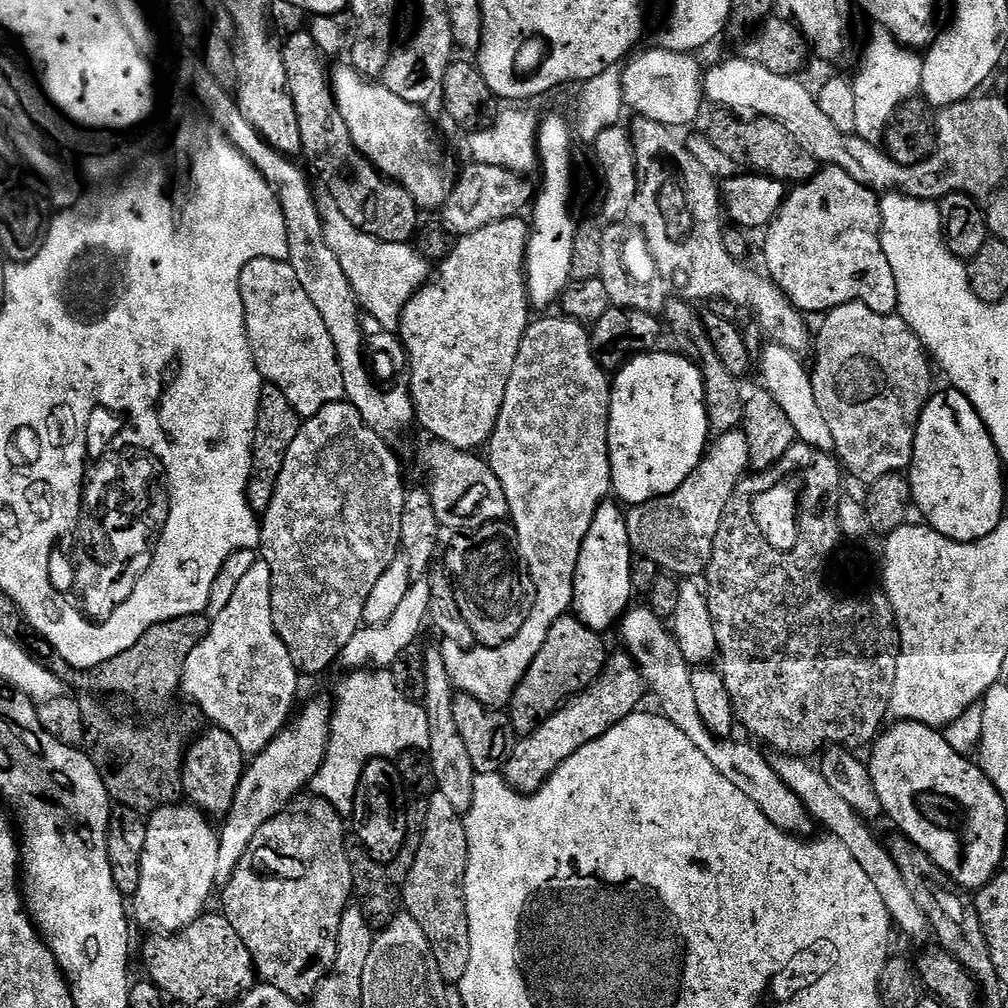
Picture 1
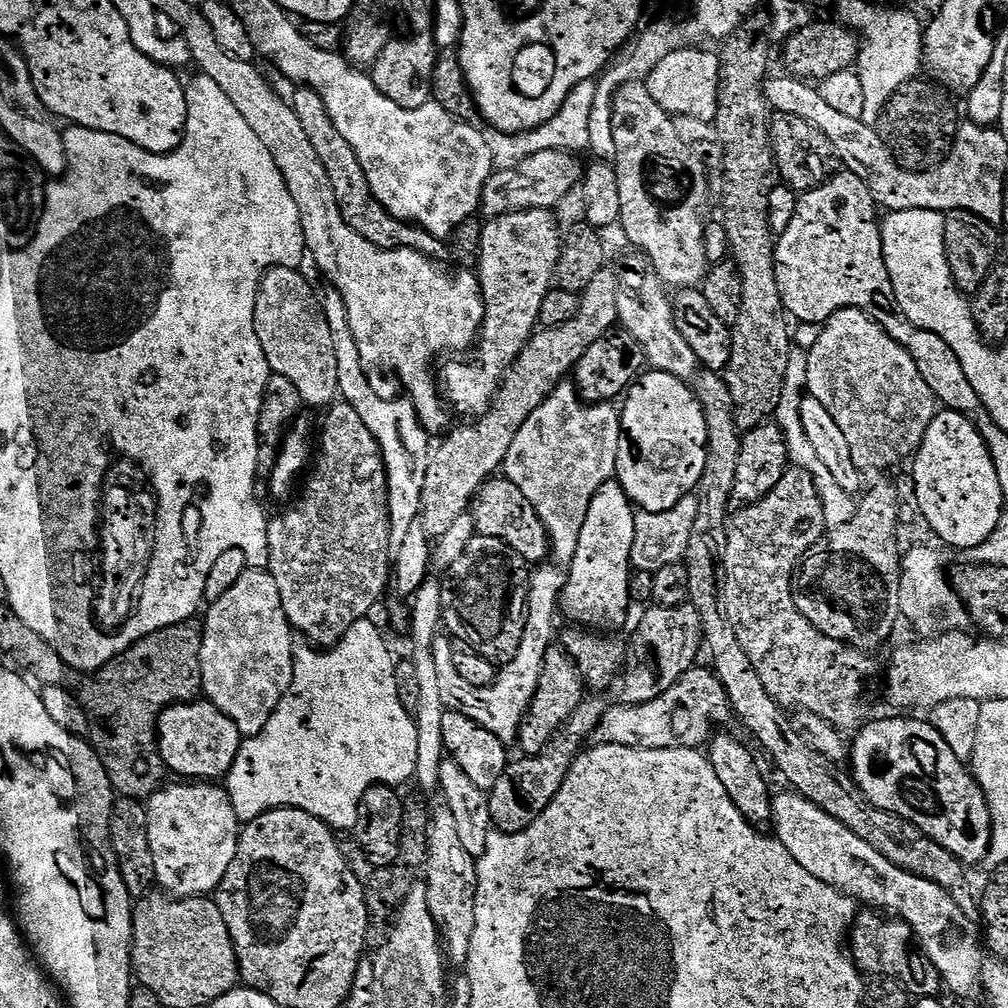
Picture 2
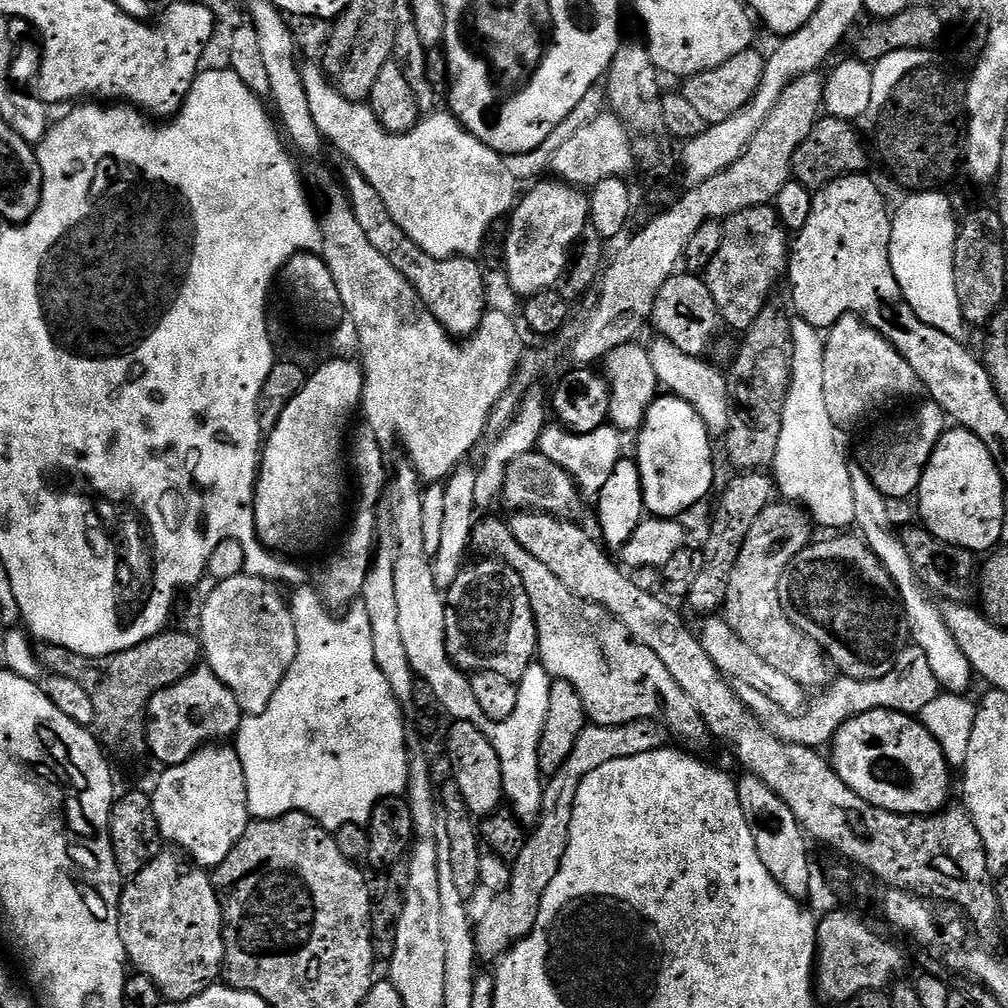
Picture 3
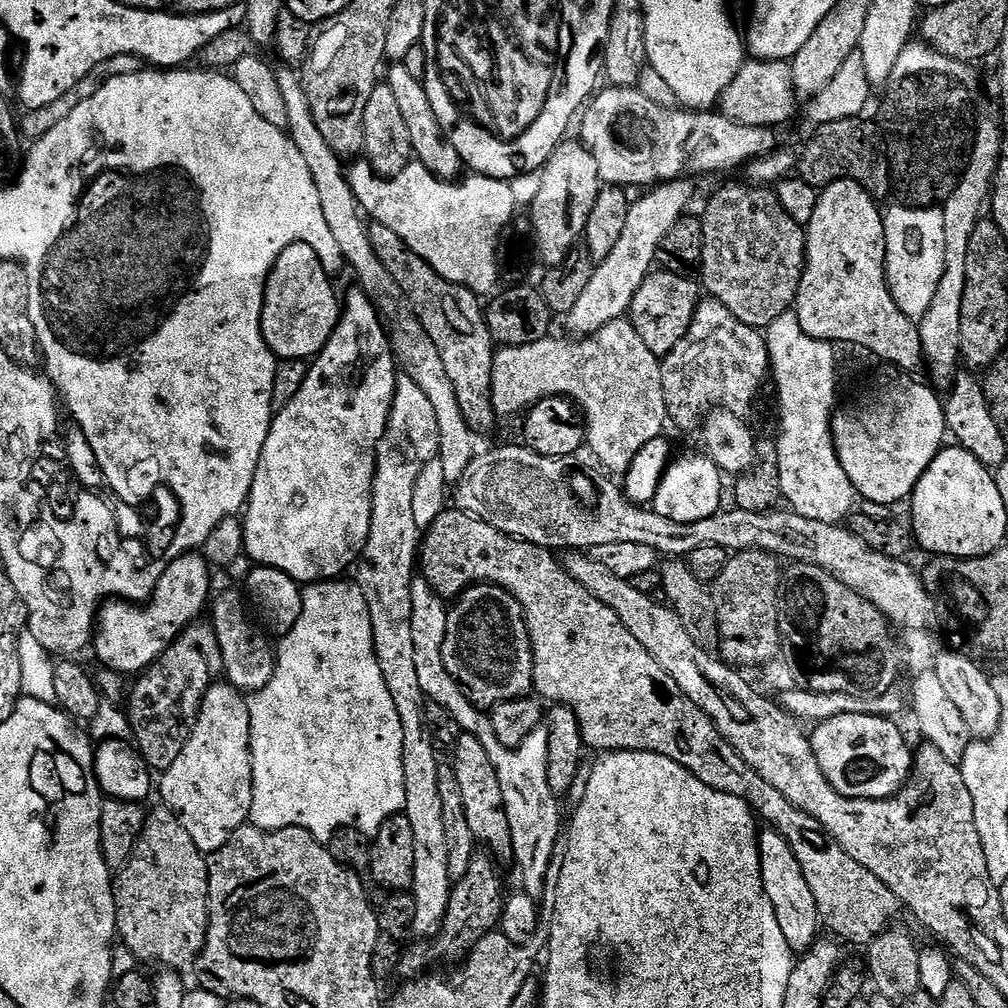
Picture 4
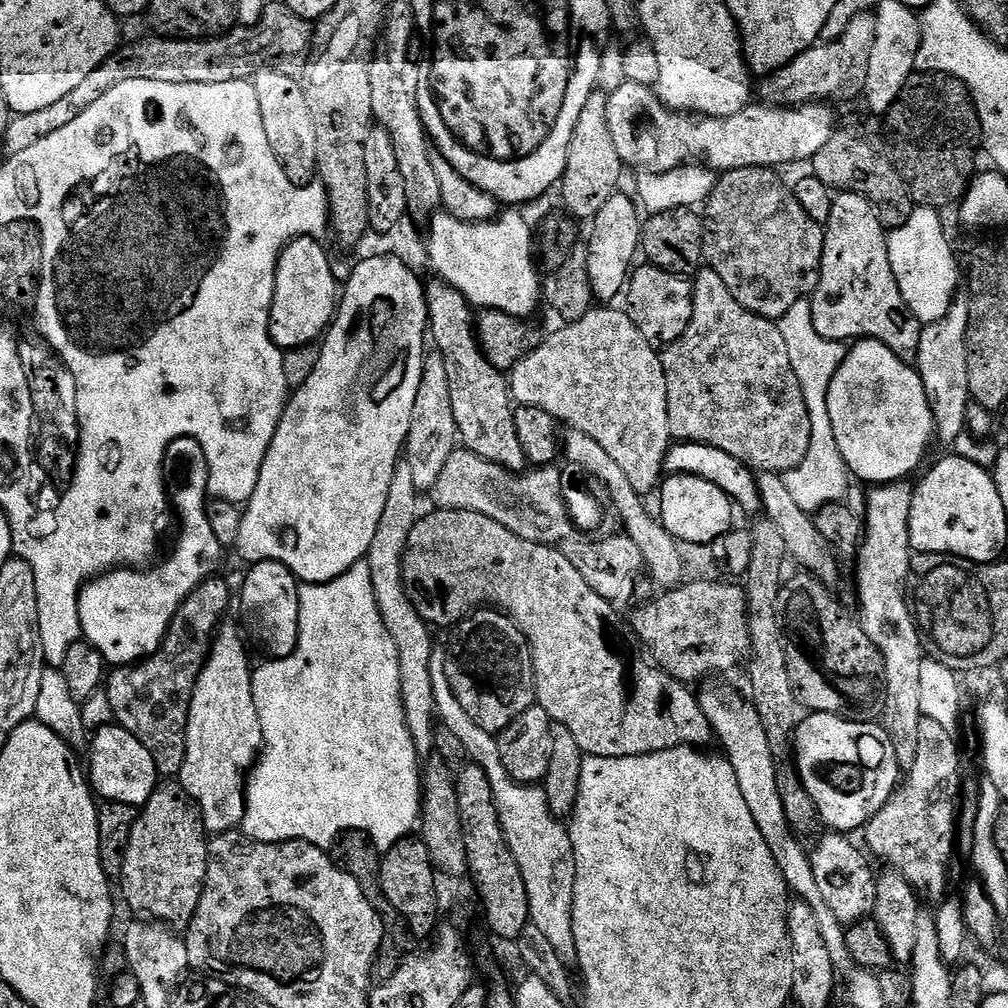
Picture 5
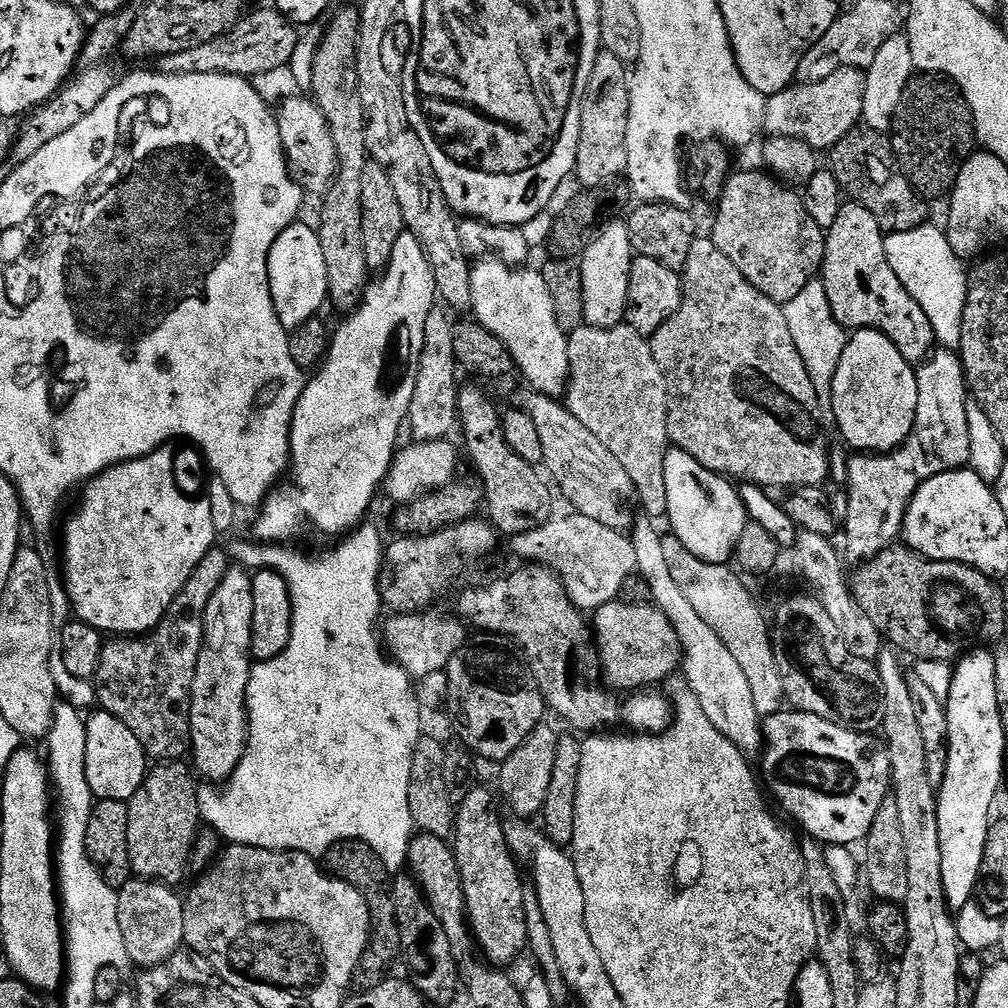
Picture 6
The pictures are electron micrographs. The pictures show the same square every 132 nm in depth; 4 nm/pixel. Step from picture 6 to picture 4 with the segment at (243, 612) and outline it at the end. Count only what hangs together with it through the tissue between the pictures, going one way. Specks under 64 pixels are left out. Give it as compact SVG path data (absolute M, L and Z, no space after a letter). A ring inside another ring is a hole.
M213 682L206 690L196 713L196 719L192 726L192 733L188 735L188 741L184 743L182 754L178 754L178 758L174 758L174 766L167 768L159 777L158 796L159 792L161 798L164 799L161 800L163 807L171 810L174 814L174 818L178 818L178 822L182 822L182 830L186 830L186 834L190 834L194 846L198 846L198 850L202 853L211 854L219 850L222 846L226 846L230 834L234 834L234 830L238 830L243 824L249 823L252 814L252 739L250 738L248 700L242 695L239 688L227 682L221 682L221 684L220 682Z

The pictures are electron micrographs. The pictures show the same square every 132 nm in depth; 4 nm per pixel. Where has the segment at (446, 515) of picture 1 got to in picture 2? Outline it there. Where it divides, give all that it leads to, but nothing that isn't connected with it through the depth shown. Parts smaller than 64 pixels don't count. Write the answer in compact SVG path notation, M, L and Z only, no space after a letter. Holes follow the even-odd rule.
M493 478L476 493L470 508L470 519L479 535L506 542L518 550L518 554L522 554L529 565L532 563L532 566L536 566L549 559L550 545L544 523L540 521L534 506L526 502L526 494L522 494L522 490L518 490L518 486L514 486L514 482L507 478Z

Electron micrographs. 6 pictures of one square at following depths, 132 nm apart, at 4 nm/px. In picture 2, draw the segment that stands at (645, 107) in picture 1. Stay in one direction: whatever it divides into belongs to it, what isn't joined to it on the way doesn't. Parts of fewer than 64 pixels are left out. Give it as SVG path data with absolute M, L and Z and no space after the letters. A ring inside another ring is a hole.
M697 46L666 54L666 58L662 58L648 75L646 83L650 98L654 98L654 102L658 102L658 106L662 106L662 110L666 110L673 118L689 116L692 120L706 122L712 122L715 118L720 90L720 57L715 51L704 50Z

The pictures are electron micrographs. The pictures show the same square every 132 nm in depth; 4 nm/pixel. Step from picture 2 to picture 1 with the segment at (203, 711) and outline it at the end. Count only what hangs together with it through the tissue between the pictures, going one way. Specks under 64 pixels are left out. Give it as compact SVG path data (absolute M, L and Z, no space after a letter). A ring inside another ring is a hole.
M215 726L209 729L209 732L201 731L187 745L184 753L184 796L192 799L189 801L209 817L223 818L227 816L240 780L244 777L246 754L226 730Z

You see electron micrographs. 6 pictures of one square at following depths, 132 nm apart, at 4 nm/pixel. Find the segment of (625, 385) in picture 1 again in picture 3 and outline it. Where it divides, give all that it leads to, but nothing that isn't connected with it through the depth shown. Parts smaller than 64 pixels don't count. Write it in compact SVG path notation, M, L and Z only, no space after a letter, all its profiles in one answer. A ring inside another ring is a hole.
M671 394L657 395L652 405L646 410L644 420L635 433L636 453L634 459L640 472L641 494L644 497L645 509L656 518L680 518L683 512L688 512L699 500L708 496L712 483L716 480L716 464L712 461L713 437L708 434L706 422L681 396Z

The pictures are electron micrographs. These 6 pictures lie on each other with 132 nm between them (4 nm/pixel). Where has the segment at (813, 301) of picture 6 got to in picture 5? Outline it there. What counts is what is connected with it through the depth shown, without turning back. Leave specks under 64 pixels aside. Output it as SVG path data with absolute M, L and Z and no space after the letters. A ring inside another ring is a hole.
M807 299L800 300L779 321L782 342L786 342L786 354L790 354L790 366L798 380L798 386L804 395L808 418L812 423L810 448L798 466L783 473L784 485L790 498L804 512L815 514L827 504L835 504L845 499L844 491L848 488L849 473L844 467L844 459L840 456L838 446L834 442L834 434L830 426L828 413L828 391L830 382L844 361L845 349L841 341L822 338L812 325L812 306Z

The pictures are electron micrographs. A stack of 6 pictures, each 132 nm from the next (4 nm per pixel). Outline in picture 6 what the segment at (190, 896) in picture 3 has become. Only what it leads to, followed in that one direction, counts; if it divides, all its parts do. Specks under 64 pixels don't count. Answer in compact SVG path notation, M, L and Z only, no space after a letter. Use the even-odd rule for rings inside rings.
M183 759L153 763L144 777L142 786L132 799L127 801L126 842L130 850L133 877L180 886L188 868L190 869L192 849L196 847L202 832L202 817L198 802L197 777L193 769L184 763Z

